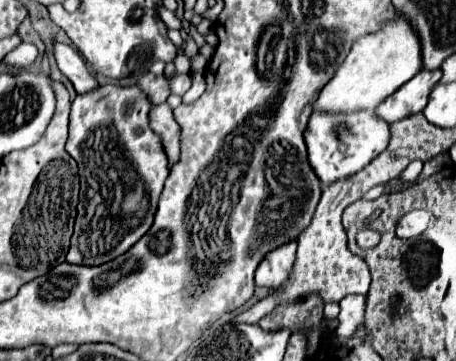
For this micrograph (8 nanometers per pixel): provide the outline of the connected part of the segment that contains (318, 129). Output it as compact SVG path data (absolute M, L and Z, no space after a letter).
M375 111L361 113L313 113L309 127L305 131L305 141L309 149L309 163L315 169L323 185L345 179L365 165L369 165L389 143L391 131L389 123L381 121Z

